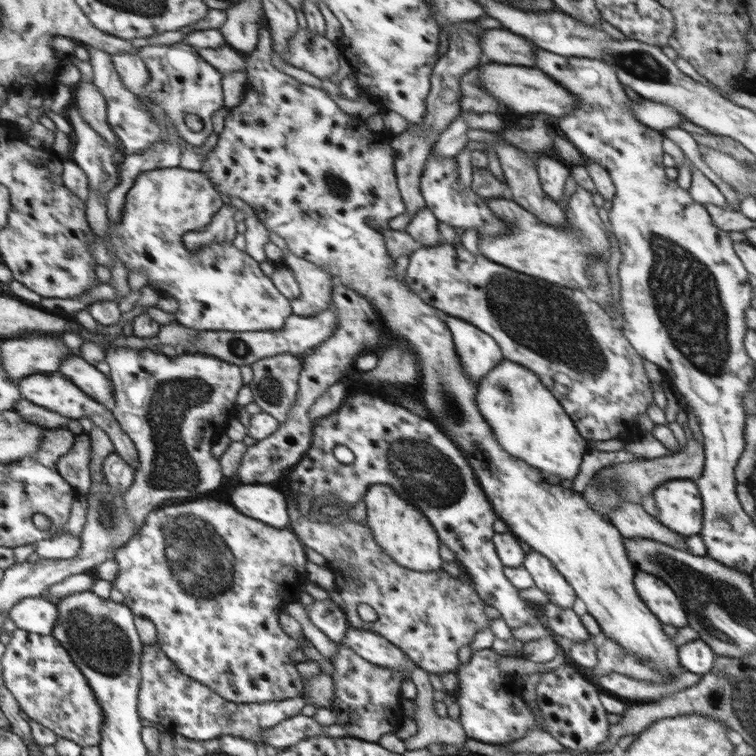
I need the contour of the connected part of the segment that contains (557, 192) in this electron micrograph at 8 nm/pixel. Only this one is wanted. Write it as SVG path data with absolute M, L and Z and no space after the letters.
M546 155L539 156L535 164L543 192L553 201L560 201L560 198L564 196L568 168L562 166L560 162L556 162L554 158L546 158Z

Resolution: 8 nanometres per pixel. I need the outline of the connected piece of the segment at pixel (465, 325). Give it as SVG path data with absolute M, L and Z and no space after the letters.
M448 316L448 326L450 332L454 332L454 340L458 340L458 352L462 352L462 360L466 360L466 373L474 382L485 378L504 360L504 354L494 338L476 325L460 317Z

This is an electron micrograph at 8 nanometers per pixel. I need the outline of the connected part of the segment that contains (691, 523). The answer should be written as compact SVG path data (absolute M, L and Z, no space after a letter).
M674 479L663 482L653 492L654 500L658 505L659 515L656 517L673 533L688 538L692 534L699 534L702 530L702 497L696 484L690 479Z

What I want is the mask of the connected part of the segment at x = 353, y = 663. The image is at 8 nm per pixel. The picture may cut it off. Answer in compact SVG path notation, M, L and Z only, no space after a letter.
M339 643L337 645L338 653L334 661L332 661L335 671L330 674L335 684L335 697L330 710L336 714L336 724L344 726L347 730L346 736L357 737L365 741L378 741L382 734L394 733L394 728L403 721L403 706L400 706L400 684L402 684L402 680L408 680L411 677L410 670L394 670L384 668L382 665L372 664L370 661L358 656L358 653L354 652L352 648Z

